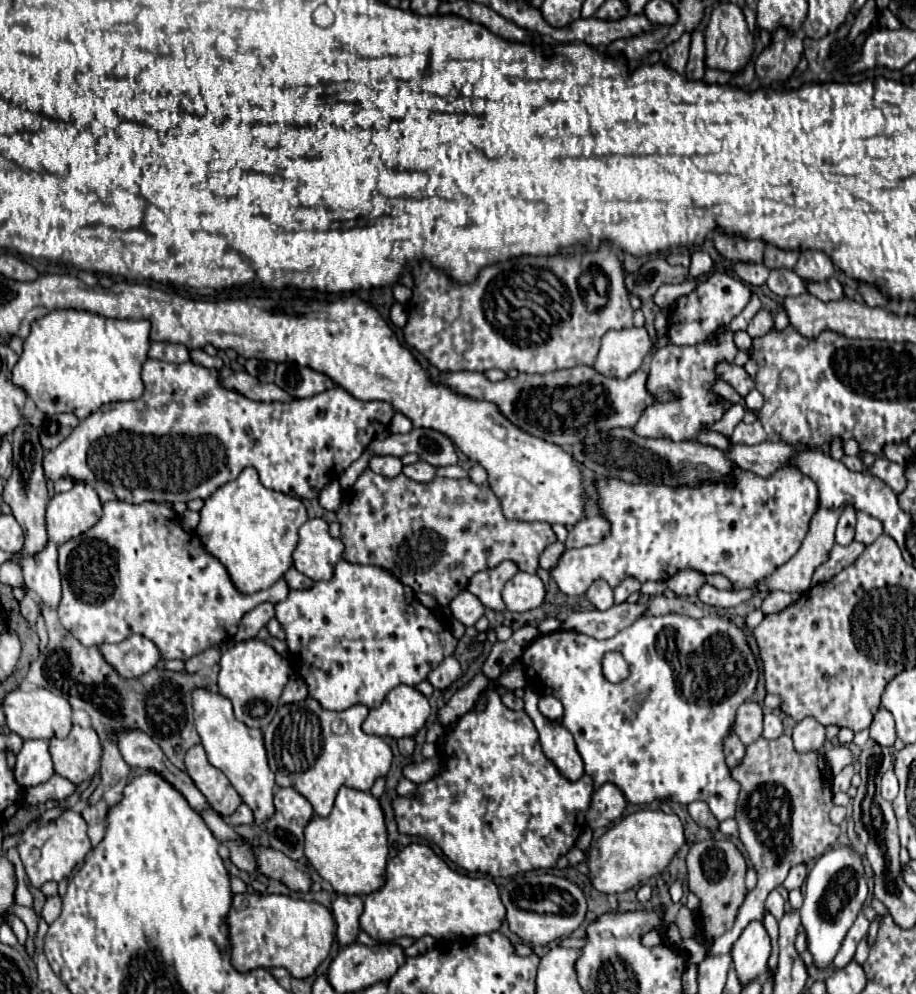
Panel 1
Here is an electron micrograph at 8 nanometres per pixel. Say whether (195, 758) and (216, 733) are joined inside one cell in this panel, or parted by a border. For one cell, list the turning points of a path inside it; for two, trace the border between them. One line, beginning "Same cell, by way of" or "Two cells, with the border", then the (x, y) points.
Two cells, with the border (200, 743), (205, 749), (209, 762), (227, 776), (231, 786), (237, 790), (239, 796), (243, 799), (243, 803)

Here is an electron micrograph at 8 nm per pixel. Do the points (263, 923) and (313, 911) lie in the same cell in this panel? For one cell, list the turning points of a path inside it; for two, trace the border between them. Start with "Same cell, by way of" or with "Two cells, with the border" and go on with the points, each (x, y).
Same cell, by way of (262, 926)

